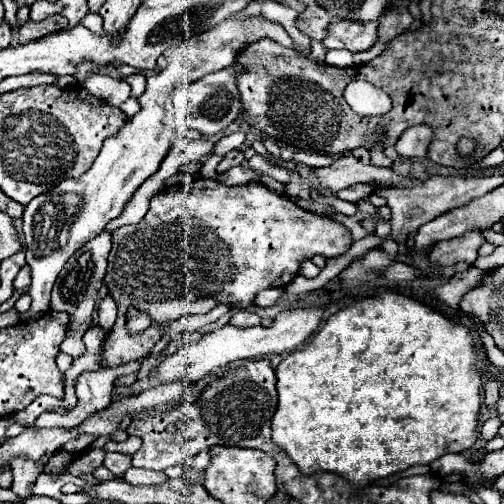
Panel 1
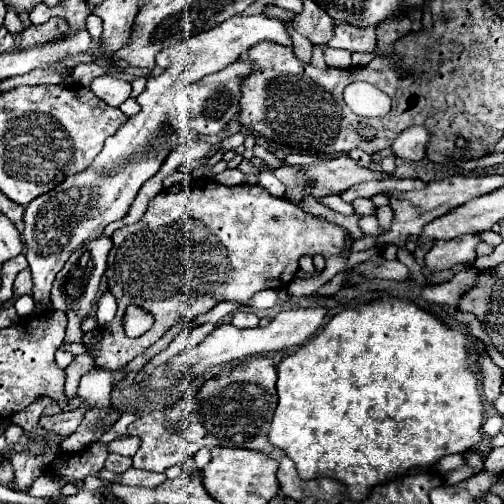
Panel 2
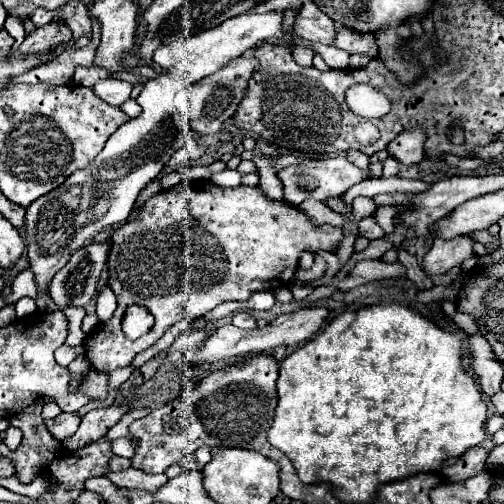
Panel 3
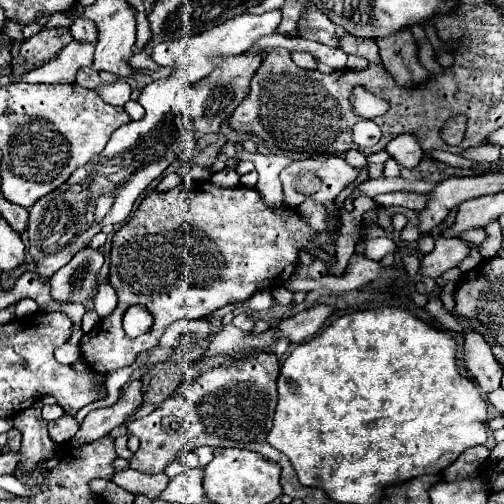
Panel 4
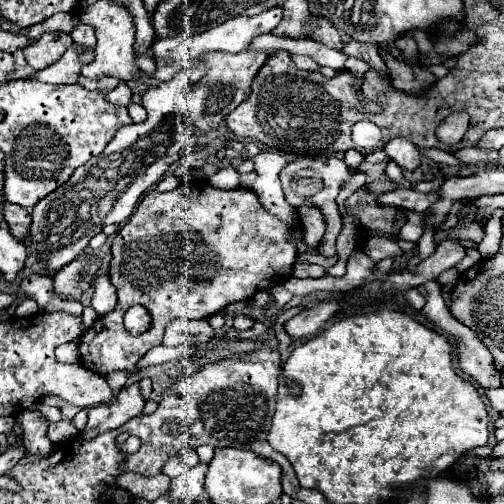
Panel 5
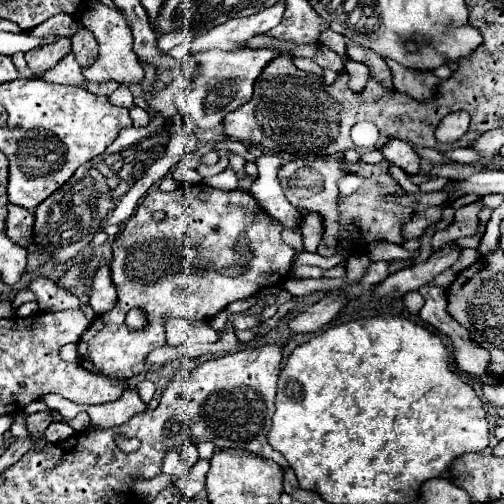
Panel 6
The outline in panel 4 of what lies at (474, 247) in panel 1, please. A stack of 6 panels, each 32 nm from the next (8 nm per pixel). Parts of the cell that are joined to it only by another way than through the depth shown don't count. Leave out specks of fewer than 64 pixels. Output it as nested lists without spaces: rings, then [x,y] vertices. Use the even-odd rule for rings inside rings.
[[[434,236],[434,250],[426,254],[426,258],[420,264],[422,276],[436,278],[444,274],[446,270],[458,266],[466,256],[470,254],[470,242],[462,238],[442,238]]]

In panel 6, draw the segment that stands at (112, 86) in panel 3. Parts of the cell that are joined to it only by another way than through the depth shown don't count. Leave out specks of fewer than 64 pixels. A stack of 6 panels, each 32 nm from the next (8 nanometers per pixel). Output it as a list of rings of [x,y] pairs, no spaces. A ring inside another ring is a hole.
[[[120,84],[118,90],[114,90],[114,92],[108,96],[108,100],[110,100],[110,104],[114,104],[114,106],[124,106],[124,108],[132,108],[132,106],[134,106],[134,102],[132,102],[132,92],[130,92],[130,88],[124,86],[124,84]]]

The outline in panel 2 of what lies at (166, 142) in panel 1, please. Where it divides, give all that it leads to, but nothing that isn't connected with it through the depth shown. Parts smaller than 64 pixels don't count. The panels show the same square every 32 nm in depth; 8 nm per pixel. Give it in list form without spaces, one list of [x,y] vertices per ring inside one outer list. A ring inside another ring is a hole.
[[[258,14],[258,16],[232,16],[232,18],[224,20],[222,24],[218,24],[216,28],[208,30],[208,32],[202,32],[183,40],[175,53],[176,55],[171,58],[170,66],[162,74],[150,76],[144,92],[136,98],[142,110],[136,116],[128,118],[128,122],[114,136],[110,136],[106,140],[102,152],[94,158],[90,168],[76,174],[76,176],[66,178],[54,190],[34,198],[26,206],[26,212],[24,212],[24,242],[26,242],[26,260],[30,264],[32,282],[34,282],[34,288],[32,288],[32,298],[34,298],[32,316],[38,314],[38,310],[42,312],[44,304],[50,302],[52,282],[54,282],[56,274],[68,262],[70,254],[74,250],[82,248],[84,244],[88,244],[88,240],[98,238],[102,234],[102,230],[106,228],[106,224],[110,224],[114,220],[120,220],[128,212],[128,206],[132,204],[132,200],[134,200],[136,192],[140,190],[140,186],[160,170],[166,156],[178,144],[180,136],[178,136],[178,130],[176,130],[176,110],[174,110],[174,104],[172,104],[172,98],[178,92],[178,88],[182,89],[182,86],[186,86],[190,82],[196,82],[196,80],[204,78],[206,74],[212,74],[212,72],[216,72],[220,68],[226,68],[228,64],[236,62],[252,44],[258,44],[260,40],[272,40],[272,42],[282,44],[282,46],[292,46],[292,40],[290,40],[284,24],[280,20],[268,18],[264,14]]]

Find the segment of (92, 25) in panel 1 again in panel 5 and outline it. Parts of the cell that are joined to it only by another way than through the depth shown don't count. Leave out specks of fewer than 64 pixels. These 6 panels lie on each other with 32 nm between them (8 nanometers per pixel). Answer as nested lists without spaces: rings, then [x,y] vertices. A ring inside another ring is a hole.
[[[72,44],[54,64],[44,70],[36,70],[28,76],[32,82],[48,82],[48,84],[77,84],[82,66],[94,60],[91,50],[81,50],[81,47]]]

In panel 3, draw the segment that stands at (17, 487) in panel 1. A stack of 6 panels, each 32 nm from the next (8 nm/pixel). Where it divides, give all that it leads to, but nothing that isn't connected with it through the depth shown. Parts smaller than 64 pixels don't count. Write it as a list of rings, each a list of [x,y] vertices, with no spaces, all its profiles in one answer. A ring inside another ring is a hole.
[[[40,398],[10,418],[10,424],[24,432],[22,438],[24,448],[18,448],[16,452],[8,452],[2,456],[12,458],[16,468],[16,478],[20,480],[20,484],[30,484],[36,476],[42,474],[42,470],[50,464],[50,460],[58,456],[60,444],[46,430],[44,420],[40,416],[44,404],[46,400]]]

